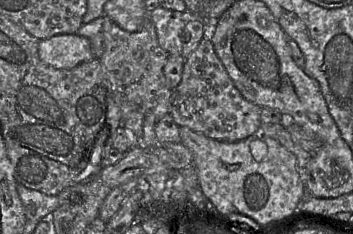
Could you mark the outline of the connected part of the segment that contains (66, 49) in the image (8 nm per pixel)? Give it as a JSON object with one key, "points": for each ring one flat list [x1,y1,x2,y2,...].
{"points":[[59,34,39,41,39,58,57,69,72,69,94,58,91,43,78,34]]}

